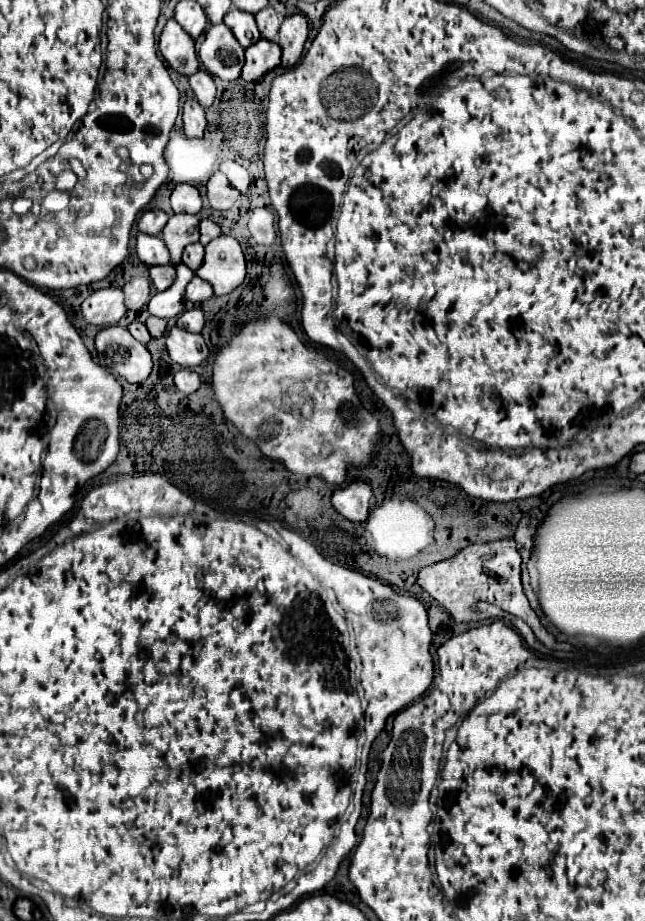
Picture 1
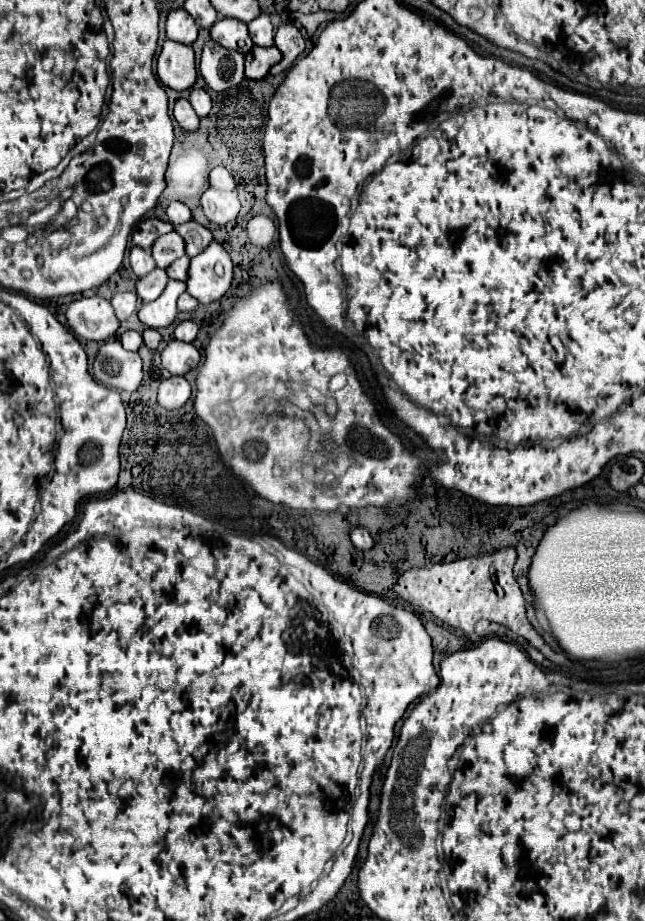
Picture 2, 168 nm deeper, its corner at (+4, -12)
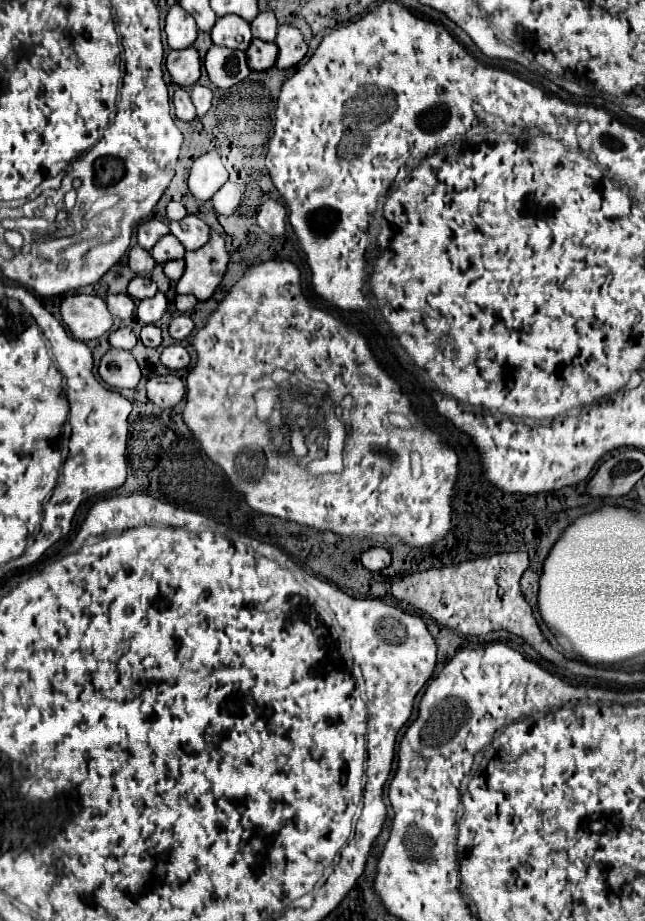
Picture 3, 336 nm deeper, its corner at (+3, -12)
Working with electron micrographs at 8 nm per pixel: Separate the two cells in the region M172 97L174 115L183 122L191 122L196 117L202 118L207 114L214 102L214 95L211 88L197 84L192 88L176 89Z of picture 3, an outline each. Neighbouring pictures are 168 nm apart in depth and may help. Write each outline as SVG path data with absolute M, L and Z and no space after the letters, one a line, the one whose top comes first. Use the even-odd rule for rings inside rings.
M197 83L189 90L191 99L196 108L196 115L202 118L211 110L212 102L214 102L213 92L211 88Z
M178 87L175 94L172 97L174 105L174 115L183 122L191 122L195 120L196 108L190 96L190 90L188 88Z

